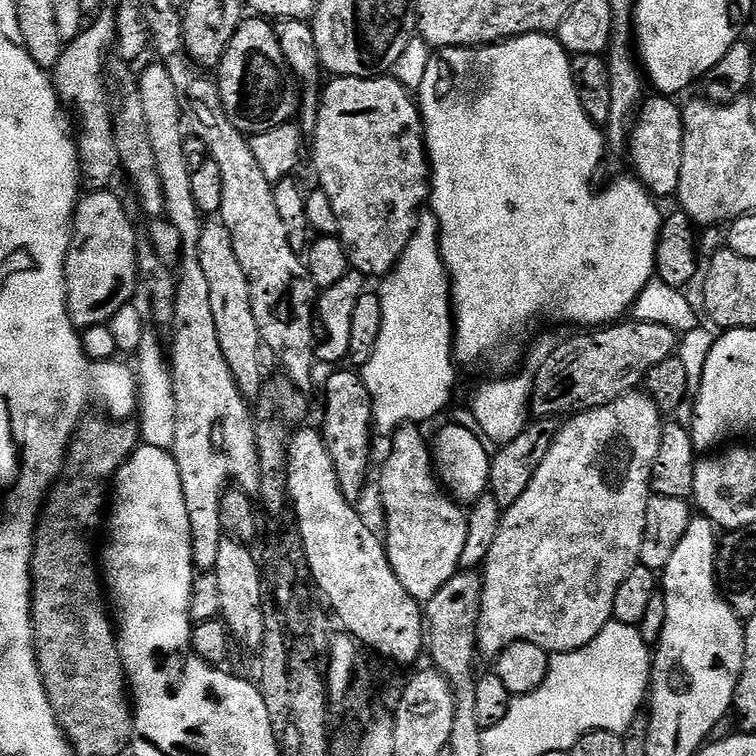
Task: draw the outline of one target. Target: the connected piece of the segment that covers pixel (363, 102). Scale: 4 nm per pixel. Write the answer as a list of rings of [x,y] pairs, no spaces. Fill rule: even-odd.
[[[391,74],[382,76],[371,76],[370,78],[354,78],[353,76],[337,76],[329,79],[323,85],[320,94],[320,109],[318,110],[318,122],[316,128],[310,134],[310,156],[312,152],[312,164],[316,167],[318,186],[330,198],[334,205],[340,227],[339,238],[348,252],[349,265],[355,271],[360,272],[366,278],[383,278],[392,271],[392,267],[402,258],[414,230],[418,226],[418,218],[426,201],[430,196],[430,165],[428,154],[424,143],[424,118],[422,108],[419,103],[412,101],[413,93],[402,82],[398,82],[396,77]]]

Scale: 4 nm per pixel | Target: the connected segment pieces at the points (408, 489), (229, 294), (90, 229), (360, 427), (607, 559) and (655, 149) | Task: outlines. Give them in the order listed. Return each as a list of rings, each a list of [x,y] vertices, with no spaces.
[[[404,425],[394,432],[390,443],[391,455],[380,472],[380,492],[386,514],[386,534],[384,533],[387,558],[395,576],[406,587],[406,592],[415,600],[419,596],[434,598],[442,586],[459,571],[466,533],[469,529],[465,509],[445,492],[435,476],[431,447],[422,436],[417,425]]]
[[[205,223],[202,238],[198,238],[198,262],[202,262],[202,271],[210,281],[210,307],[214,313],[214,330],[218,330],[218,346],[222,346],[222,358],[226,358],[226,366],[230,366],[230,374],[234,374],[234,382],[245,400],[255,401],[265,391],[264,372],[260,369],[262,345],[258,322],[254,322],[254,310],[250,306],[246,273],[234,255],[234,242],[230,242],[230,230],[226,230],[224,224]]]
[[[92,190],[79,197],[72,216],[72,240],[68,244],[68,257],[64,263],[64,289],[68,292],[68,317],[78,330],[107,324],[122,306],[133,303],[138,289],[136,275],[136,238],[138,229],[132,225],[124,204],[112,190]]]
[[[336,370],[332,377],[324,384],[324,428],[322,427],[322,435],[326,446],[330,450],[330,459],[334,462],[334,470],[338,473],[338,486],[342,486],[342,494],[346,494],[346,498],[354,505],[361,503],[360,499],[364,496],[364,487],[368,484],[368,467],[372,464],[372,436],[374,437],[374,425],[372,422],[372,399],[364,385],[364,377],[359,371],[356,372],[340,372],[344,370]]]
[[[637,390],[627,392],[622,398],[610,402],[606,406],[581,410],[569,415],[556,429],[554,446],[542,458],[542,466],[534,470],[534,478],[530,478],[530,486],[514,506],[504,509],[504,517],[498,526],[498,538],[494,538],[494,546],[490,554],[484,559],[482,565],[482,602],[478,614],[478,626],[476,627],[476,646],[481,657],[499,656],[506,646],[514,642],[534,642],[534,646],[542,646],[549,654],[557,652],[573,652],[598,638],[602,626],[606,626],[612,619],[614,610],[614,598],[618,594],[618,586],[634,570],[634,566],[640,563],[640,551],[646,534],[646,506],[648,497],[653,495],[652,471],[654,470],[654,458],[658,458],[658,446],[662,446],[662,430],[666,420],[661,410],[651,396]]]
[[[652,94],[641,103],[634,116],[626,146],[632,154],[635,175],[645,188],[657,198],[676,196],[682,178],[682,142],[684,141],[684,114],[675,99]]]

